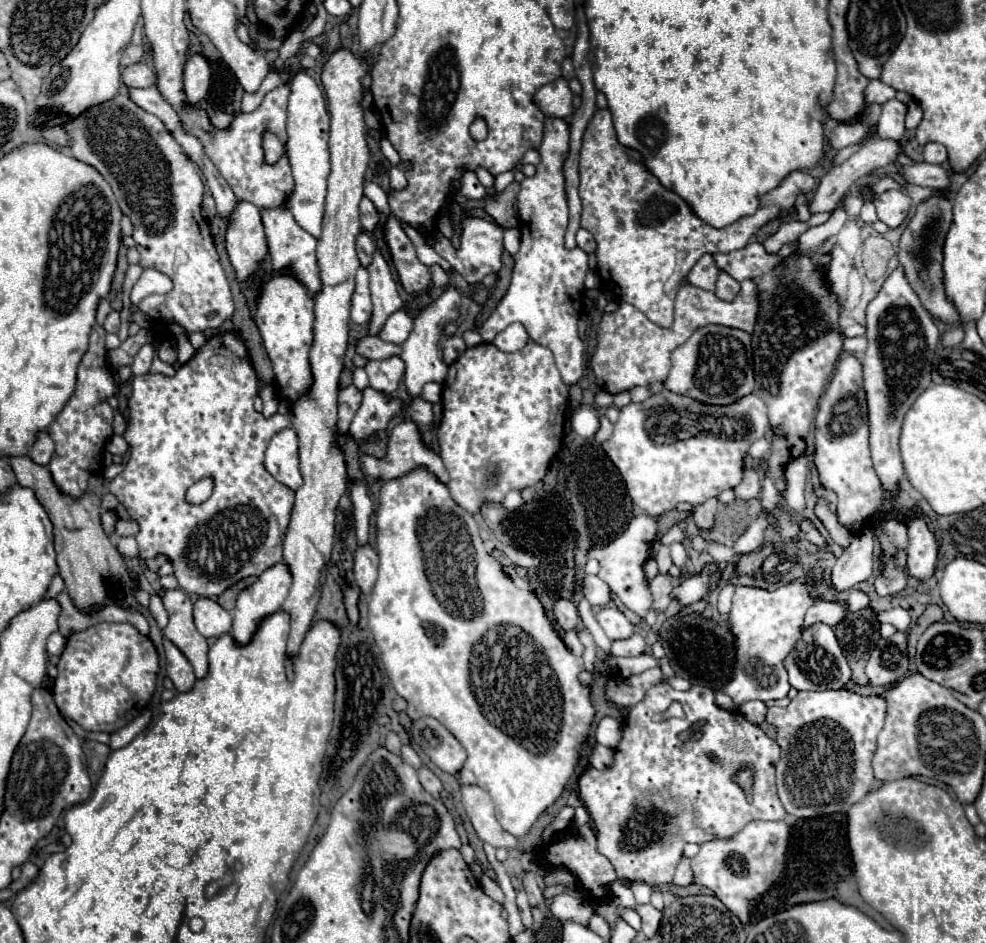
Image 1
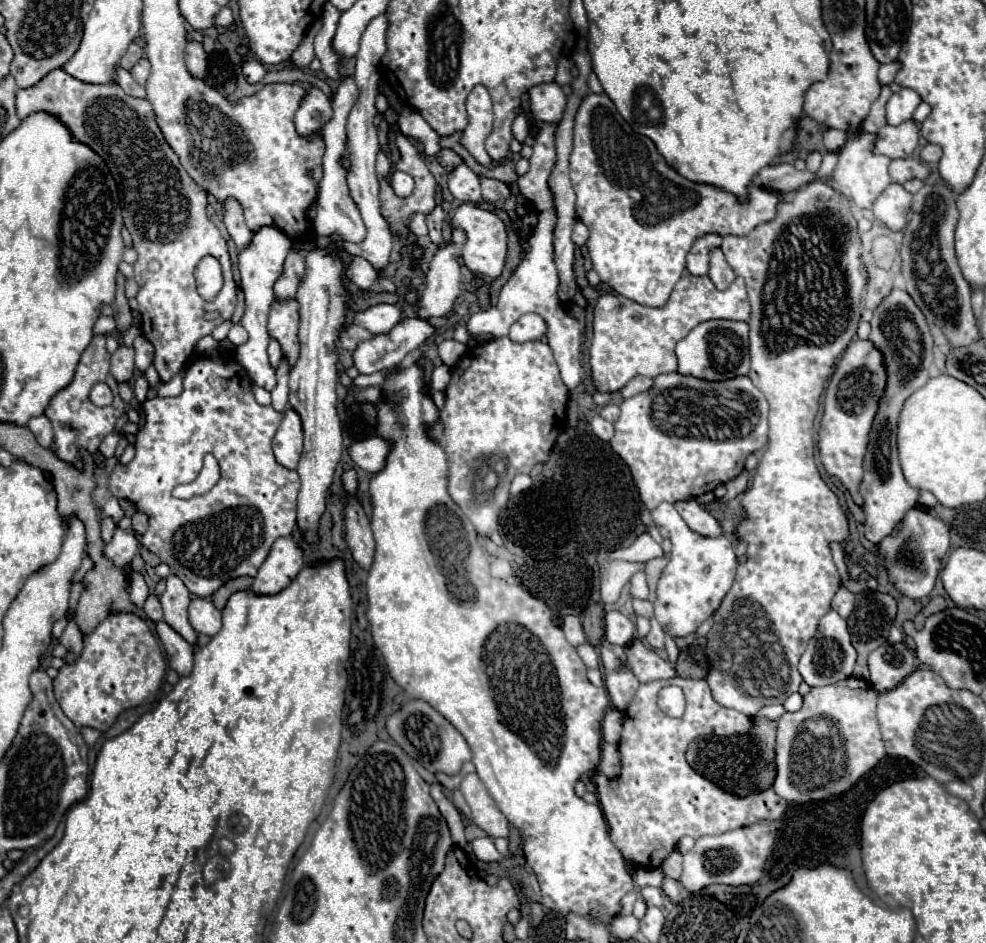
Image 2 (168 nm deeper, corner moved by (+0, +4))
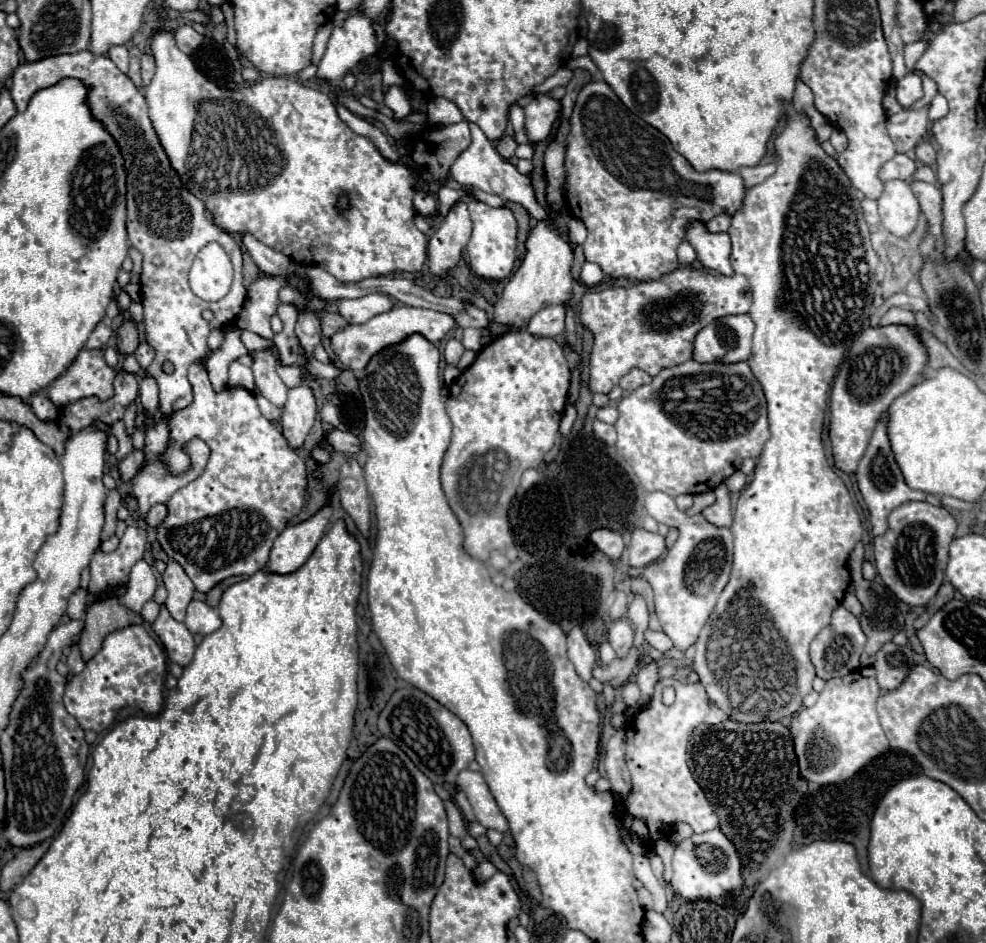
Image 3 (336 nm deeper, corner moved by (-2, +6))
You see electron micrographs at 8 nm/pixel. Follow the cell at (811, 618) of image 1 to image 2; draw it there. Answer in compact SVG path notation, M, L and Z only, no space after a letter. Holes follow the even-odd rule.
M839 589L837 595L833 597L831 607L833 607L835 611L839 611L839 615L843 615L843 617L847 619L849 613L853 611L853 601L855 601L855 595L853 595L851 591L847 591L847 589Z

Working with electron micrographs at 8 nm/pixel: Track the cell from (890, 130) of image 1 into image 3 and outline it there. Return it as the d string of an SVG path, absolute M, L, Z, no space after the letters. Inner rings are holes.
M909 71L901 81L897 81L897 101L903 109L909 109L921 97L923 97L923 87L921 87L921 75L919 73Z

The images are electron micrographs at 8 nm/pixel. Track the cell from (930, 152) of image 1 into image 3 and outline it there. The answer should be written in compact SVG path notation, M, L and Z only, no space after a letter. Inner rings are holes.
M929 143L917 145L915 157L917 157L917 161L921 161L925 165L933 165L935 163L935 149L933 149L933 145L929 145Z

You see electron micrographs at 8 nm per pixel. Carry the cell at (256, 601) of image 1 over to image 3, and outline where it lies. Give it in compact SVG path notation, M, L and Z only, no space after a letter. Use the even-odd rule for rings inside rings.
M323 507L317 515L311 519L289 525L273 543L267 567L269 573L281 573L289 575L297 571L313 553L319 539L323 537L331 517L331 507Z

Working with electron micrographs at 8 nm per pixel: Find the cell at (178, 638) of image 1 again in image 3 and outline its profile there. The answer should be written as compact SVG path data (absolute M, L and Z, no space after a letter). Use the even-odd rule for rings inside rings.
M171 561L167 563L167 569L163 573L163 583L169 591L169 597L165 601L167 611L171 613L173 619L183 621L185 619L185 609L189 605L189 601L193 599L195 587L191 583L191 579L185 575L185 571L181 569L179 563Z

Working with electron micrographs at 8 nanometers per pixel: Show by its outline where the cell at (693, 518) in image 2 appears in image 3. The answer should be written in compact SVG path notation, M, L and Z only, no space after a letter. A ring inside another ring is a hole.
M725 483L717 485L715 487L715 493L717 493L717 501L709 507L705 507L701 513L703 517L711 523L711 525L717 525L717 527L731 527L731 503L729 503L729 489L725 487Z

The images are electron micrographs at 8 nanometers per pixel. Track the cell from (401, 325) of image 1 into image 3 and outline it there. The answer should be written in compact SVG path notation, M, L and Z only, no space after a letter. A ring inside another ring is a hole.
M365 295L359 299L345 299L339 301L339 313L349 321L349 323L365 323L375 315L387 313L393 309L393 301L387 295Z

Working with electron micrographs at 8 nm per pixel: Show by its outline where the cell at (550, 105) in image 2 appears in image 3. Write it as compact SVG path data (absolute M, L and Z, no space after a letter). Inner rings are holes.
M539 95L525 107L525 129L531 143L549 137L553 123L559 119L559 101L551 95Z

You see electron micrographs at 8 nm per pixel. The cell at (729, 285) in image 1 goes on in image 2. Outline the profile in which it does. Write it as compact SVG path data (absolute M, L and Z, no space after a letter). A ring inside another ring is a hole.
M719 247L709 251L709 277L719 289L727 289L735 281L735 271L729 267Z

